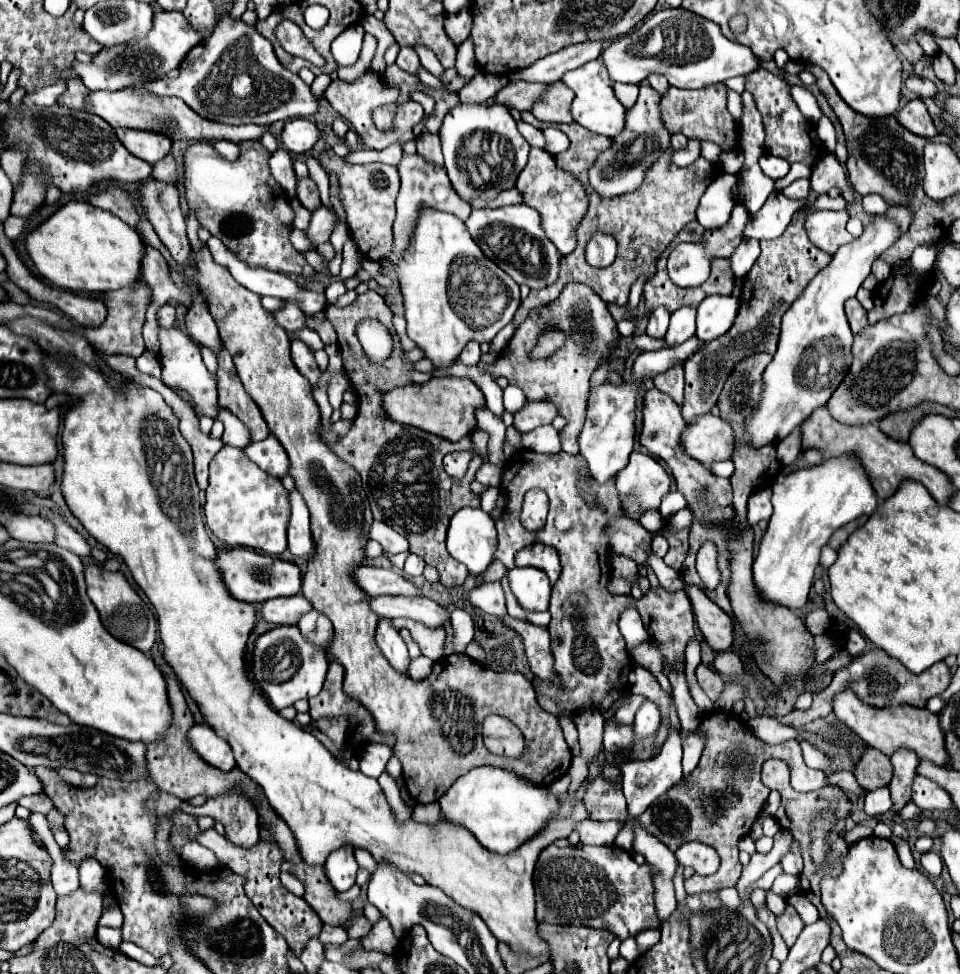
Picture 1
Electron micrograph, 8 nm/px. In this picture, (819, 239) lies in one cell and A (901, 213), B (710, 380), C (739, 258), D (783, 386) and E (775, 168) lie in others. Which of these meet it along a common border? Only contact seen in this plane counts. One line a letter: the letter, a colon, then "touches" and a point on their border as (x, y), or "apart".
A: apart
B: touches (813, 242)
C: apart
D: touches (842, 245)
E: apart

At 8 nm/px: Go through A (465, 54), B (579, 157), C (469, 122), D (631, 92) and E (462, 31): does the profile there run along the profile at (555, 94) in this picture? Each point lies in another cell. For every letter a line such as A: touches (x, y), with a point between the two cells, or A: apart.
A: apart
B: touches (562, 123)
C: apart
D: apart
E: apart

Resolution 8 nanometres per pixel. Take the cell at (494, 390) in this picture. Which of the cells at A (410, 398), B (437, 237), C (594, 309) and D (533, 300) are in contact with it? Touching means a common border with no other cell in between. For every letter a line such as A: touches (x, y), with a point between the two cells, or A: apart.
A: touches (470, 380)
B: touches (446, 368)
C: touches (486, 373)
D: apart

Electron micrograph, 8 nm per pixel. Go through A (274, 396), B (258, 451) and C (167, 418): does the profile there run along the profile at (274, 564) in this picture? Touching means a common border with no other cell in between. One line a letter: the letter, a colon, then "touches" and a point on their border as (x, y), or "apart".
A: touches (301, 581)
B: apart
C: touches (225, 586)

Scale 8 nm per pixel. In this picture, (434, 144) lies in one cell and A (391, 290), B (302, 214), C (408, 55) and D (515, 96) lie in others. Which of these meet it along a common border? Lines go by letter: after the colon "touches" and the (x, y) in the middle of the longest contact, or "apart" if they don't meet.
A: touches (428, 162)
B: apart
C: apart
D: apart

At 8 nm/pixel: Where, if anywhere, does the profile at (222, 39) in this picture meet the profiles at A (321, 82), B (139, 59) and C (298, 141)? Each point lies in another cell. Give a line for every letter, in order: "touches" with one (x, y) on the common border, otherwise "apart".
A: touches (313, 92)
B: touches (188, 52)
C: touches (297, 117)

